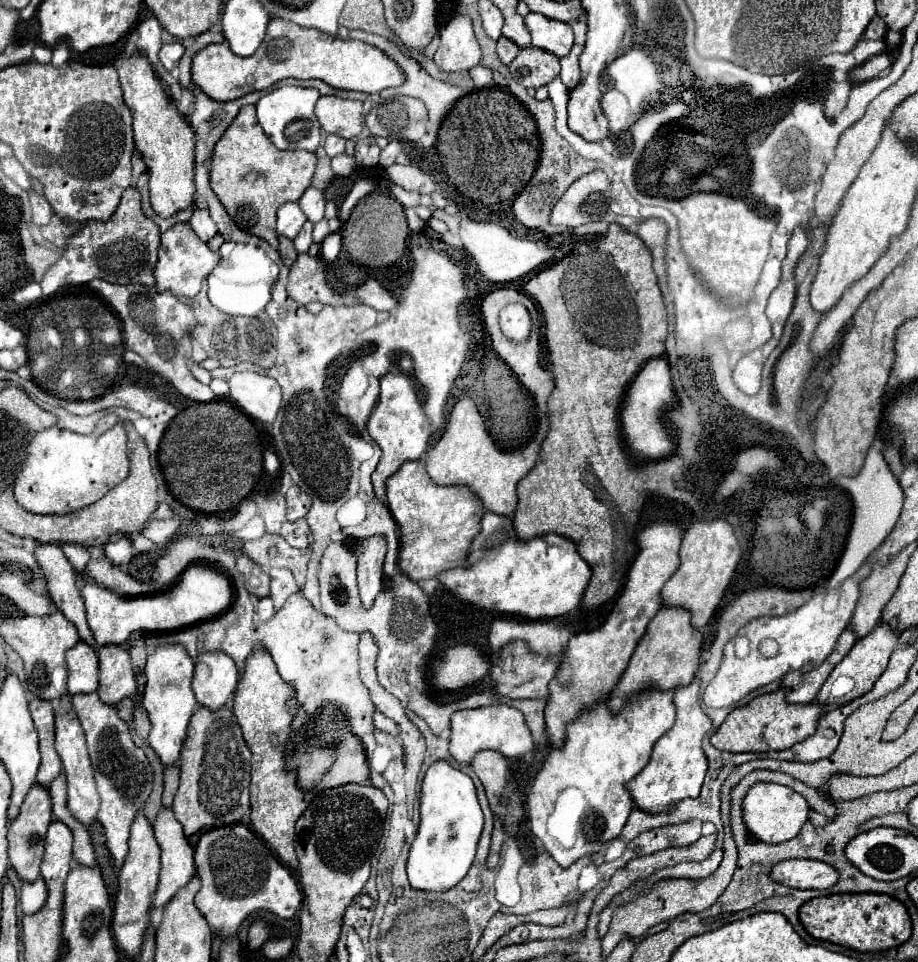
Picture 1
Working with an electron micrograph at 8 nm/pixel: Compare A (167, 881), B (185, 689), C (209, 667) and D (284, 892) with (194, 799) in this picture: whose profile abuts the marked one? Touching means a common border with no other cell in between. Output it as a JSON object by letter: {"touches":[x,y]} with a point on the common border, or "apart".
{"A":{"touches":[179,822]},"B":{"touches":[186,734]},"C":{"touches":[212,710]},"D":{"touches":[223,826]}}

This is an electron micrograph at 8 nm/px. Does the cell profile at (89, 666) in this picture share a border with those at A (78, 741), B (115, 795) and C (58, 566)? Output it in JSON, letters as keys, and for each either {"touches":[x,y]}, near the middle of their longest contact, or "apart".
{"A":"apart","B":{"touches":[84,693]},"C":{"touches":[89,645]}}

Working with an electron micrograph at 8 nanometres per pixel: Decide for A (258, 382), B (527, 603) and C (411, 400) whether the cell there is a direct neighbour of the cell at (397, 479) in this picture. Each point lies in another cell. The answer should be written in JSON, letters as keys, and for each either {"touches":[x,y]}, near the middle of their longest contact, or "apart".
{"A":"apart","B":{"touches":[468,549]},"C":{"touches":[395,471]}}

